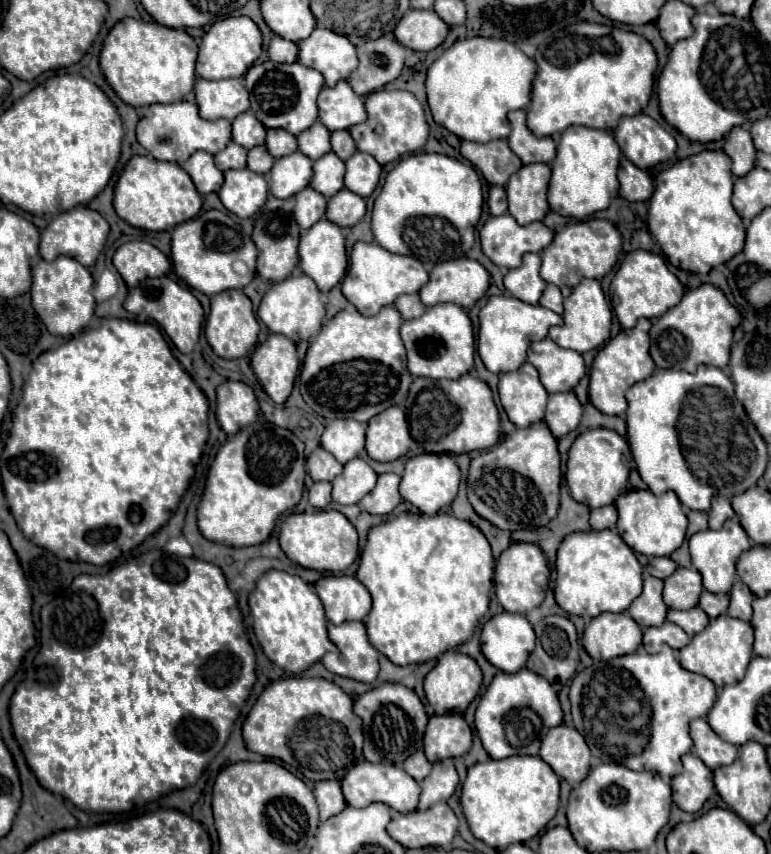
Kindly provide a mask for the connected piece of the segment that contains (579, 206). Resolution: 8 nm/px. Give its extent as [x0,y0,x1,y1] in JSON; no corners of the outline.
[549,125,621,219]

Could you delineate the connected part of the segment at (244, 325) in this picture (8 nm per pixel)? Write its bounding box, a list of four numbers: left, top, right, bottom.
[205,289,259,359]

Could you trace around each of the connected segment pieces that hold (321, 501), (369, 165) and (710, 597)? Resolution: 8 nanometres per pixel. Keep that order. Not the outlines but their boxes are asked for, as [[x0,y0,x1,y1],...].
[[309,481,331,509],[345,151,381,197],[699,591,729,619]]

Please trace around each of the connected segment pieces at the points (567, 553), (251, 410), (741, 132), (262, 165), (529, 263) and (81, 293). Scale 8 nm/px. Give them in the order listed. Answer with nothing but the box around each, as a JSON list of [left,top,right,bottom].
[[555,531,643,617],[217,381,257,435],[723,127,755,177],[247,145,275,175],[505,253,547,305],[31,257,95,337]]

